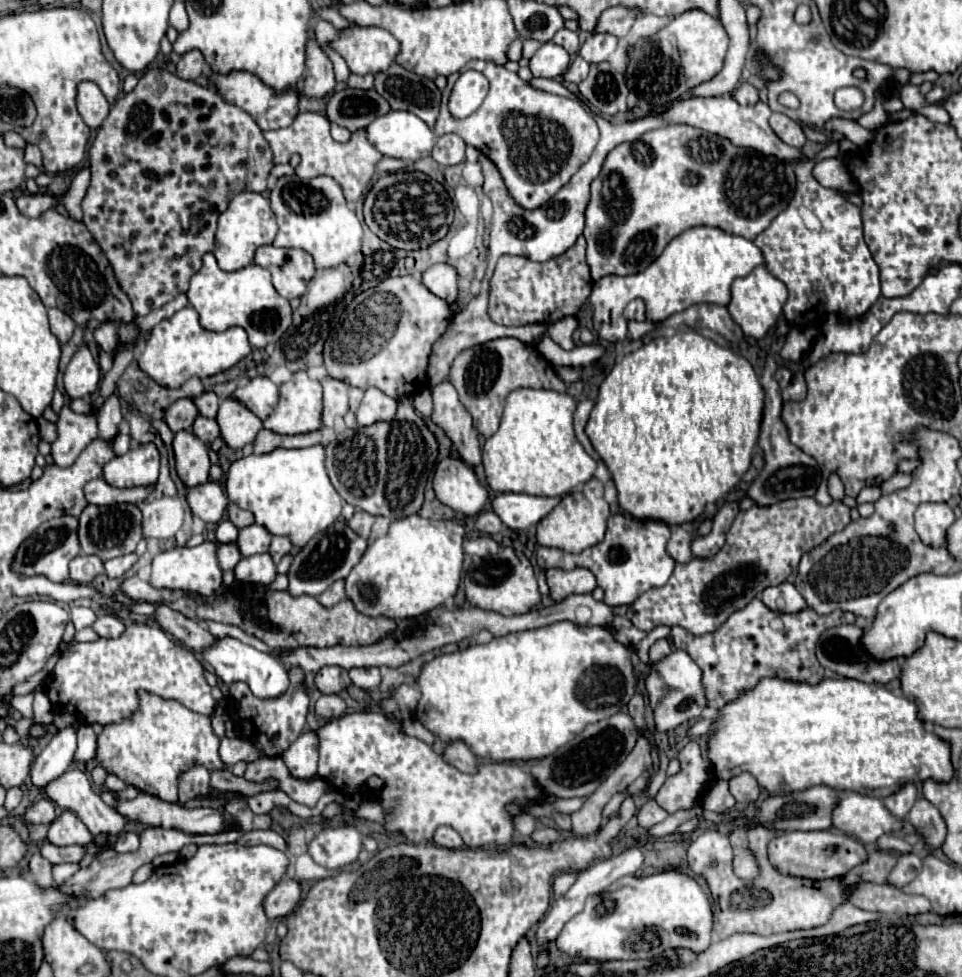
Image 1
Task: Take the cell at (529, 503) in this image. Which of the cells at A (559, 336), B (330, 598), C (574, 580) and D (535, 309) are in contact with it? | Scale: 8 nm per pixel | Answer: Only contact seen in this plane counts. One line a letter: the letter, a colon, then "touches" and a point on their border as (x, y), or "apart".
A: apart
B: apart
C: apart
D: apart

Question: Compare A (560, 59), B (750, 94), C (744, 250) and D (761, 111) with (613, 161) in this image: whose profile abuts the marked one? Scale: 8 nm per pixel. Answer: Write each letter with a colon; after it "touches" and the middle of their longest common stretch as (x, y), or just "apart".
A: apart
B: apart
C: touches (670, 241)
D: touches (729, 140)

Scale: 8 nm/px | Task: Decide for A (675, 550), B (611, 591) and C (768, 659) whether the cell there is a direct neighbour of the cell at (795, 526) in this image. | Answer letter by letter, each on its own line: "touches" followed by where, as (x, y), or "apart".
A: touches (684, 562)
B: touches (654, 587)
C: touches (719, 625)

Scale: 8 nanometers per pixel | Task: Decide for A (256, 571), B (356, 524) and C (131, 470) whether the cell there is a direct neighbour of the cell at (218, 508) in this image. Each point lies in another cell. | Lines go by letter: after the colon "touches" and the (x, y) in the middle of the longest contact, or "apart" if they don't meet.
A: apart
B: apart
C: apart

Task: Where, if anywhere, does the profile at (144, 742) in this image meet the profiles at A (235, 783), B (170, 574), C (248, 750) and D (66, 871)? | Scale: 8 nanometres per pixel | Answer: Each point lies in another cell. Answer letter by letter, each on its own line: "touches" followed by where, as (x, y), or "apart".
A: touches (217, 769)
B: apart
C: touches (219, 755)
D: apart

